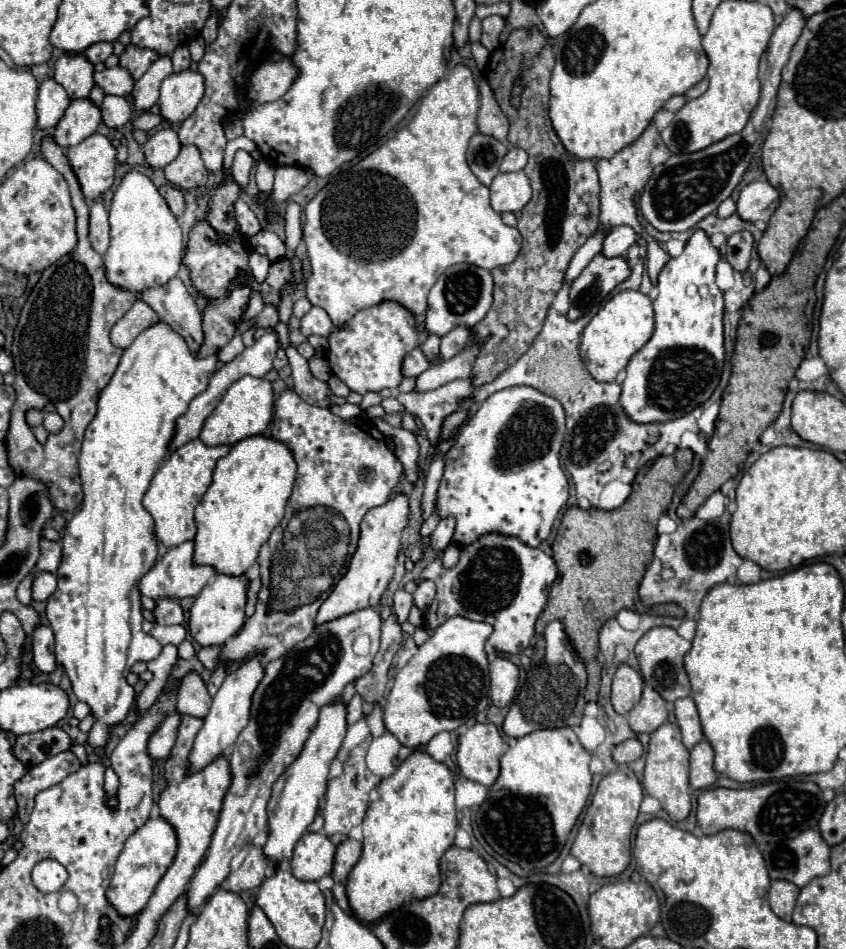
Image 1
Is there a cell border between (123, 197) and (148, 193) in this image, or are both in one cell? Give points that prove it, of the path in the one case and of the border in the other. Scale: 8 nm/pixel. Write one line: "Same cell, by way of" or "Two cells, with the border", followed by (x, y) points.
Same cell, by way of (136, 197)

